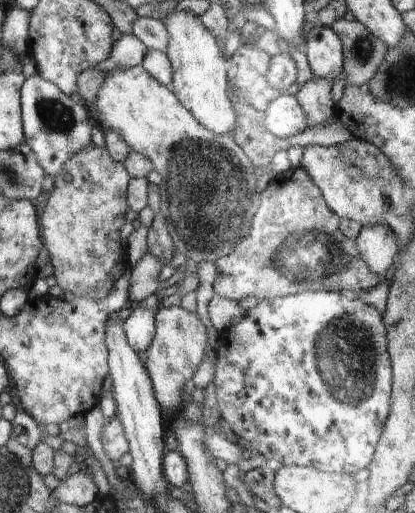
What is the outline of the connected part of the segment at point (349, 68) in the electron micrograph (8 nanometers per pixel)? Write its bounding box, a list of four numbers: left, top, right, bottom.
[331,19,387,86]

